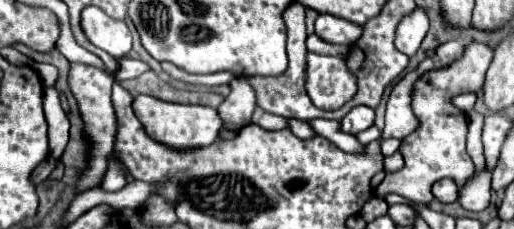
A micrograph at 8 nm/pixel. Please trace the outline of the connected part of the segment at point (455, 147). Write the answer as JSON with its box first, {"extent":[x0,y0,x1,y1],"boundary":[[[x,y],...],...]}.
{"extent":[375,42,493,204],"boundary":[[[473,42],[465,48],[465,54],[455,60],[445,70],[435,70],[425,74],[417,82],[417,92],[413,92],[413,112],[421,120],[421,126],[401,142],[401,154],[405,166],[397,172],[387,172],[385,180],[375,188],[377,196],[387,196],[391,192],[411,198],[419,204],[429,204],[433,200],[431,186],[437,178],[450,177],[461,190],[467,180],[473,176],[475,168],[465,150],[467,120],[461,110],[451,104],[451,98],[463,92],[477,92],[485,82],[485,72],[493,60],[493,50],[485,44]]]}

